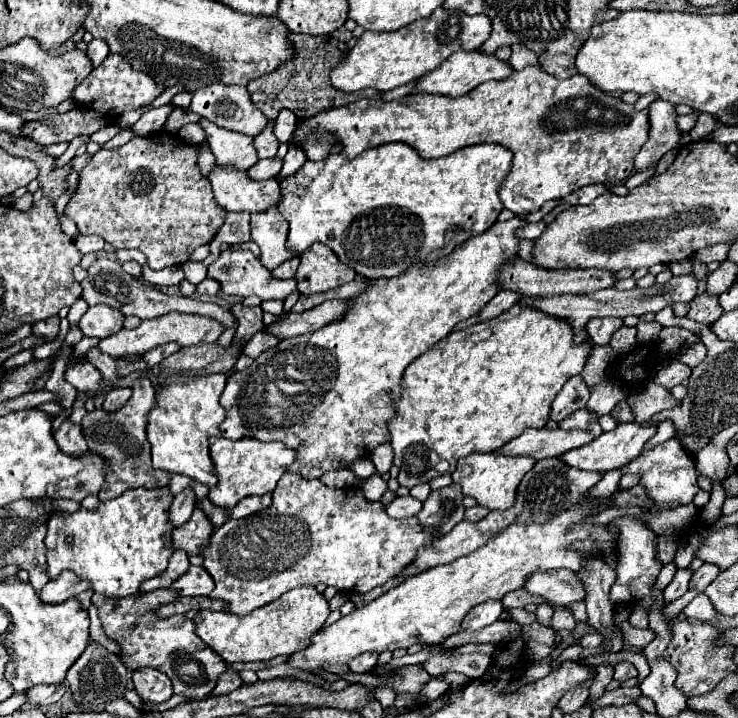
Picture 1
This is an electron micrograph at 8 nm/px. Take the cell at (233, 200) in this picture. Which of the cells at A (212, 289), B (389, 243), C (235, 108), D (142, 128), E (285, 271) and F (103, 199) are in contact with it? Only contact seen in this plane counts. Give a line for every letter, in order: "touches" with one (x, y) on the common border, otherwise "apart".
A: apart
B: touches (279, 193)
C: apart
D: apart
E: apart
F: touches (214, 197)

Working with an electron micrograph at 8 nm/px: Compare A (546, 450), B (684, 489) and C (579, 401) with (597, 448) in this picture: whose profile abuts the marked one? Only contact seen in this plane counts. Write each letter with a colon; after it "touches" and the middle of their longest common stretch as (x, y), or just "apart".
A: touches (577, 447)
B: touches (631, 460)
C: apart

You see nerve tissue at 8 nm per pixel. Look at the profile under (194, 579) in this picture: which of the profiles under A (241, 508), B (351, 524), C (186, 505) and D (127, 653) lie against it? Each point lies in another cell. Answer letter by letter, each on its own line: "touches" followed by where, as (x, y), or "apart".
A: apart
B: touches (211, 577)
C: apart
D: touches (174, 590)

